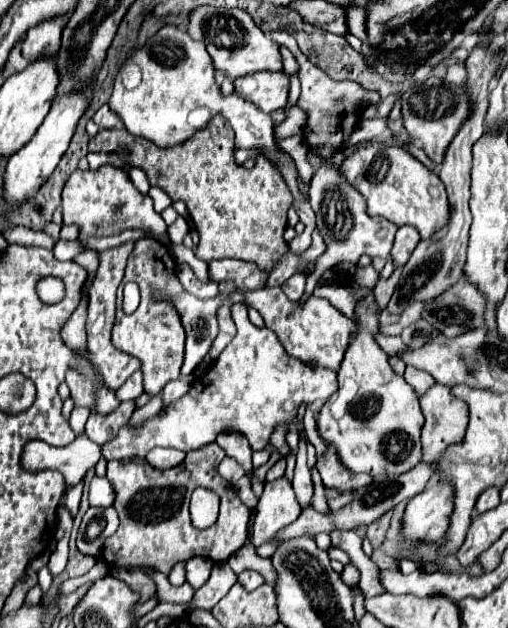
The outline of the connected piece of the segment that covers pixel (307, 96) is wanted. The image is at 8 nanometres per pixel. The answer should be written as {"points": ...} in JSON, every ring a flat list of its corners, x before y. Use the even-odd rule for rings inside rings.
{"points":[[274,31,272,39,276,43,282,43,284,47,288,47,292,51,292,55,296,57,296,61,300,63,300,71,298,71,298,79,302,83,302,93,300,93,300,101,298,107,302,107,308,115,308,125,304,131,306,143,308,145,322,145,322,143,330,143,334,149,344,149,348,143,348,137,352,135,352,129,356,125,356,121,360,119,360,113,364,107,368,105,378,105,380,103,380,95,376,91,364,91,360,85,356,83,336,83,332,79,328,79,328,75,324,75,324,71,318,71,316,65,308,63,308,59,302,55,302,51,296,45,296,39,286,33,286,31],[346,109,352,109,348,115,344,113]]}

